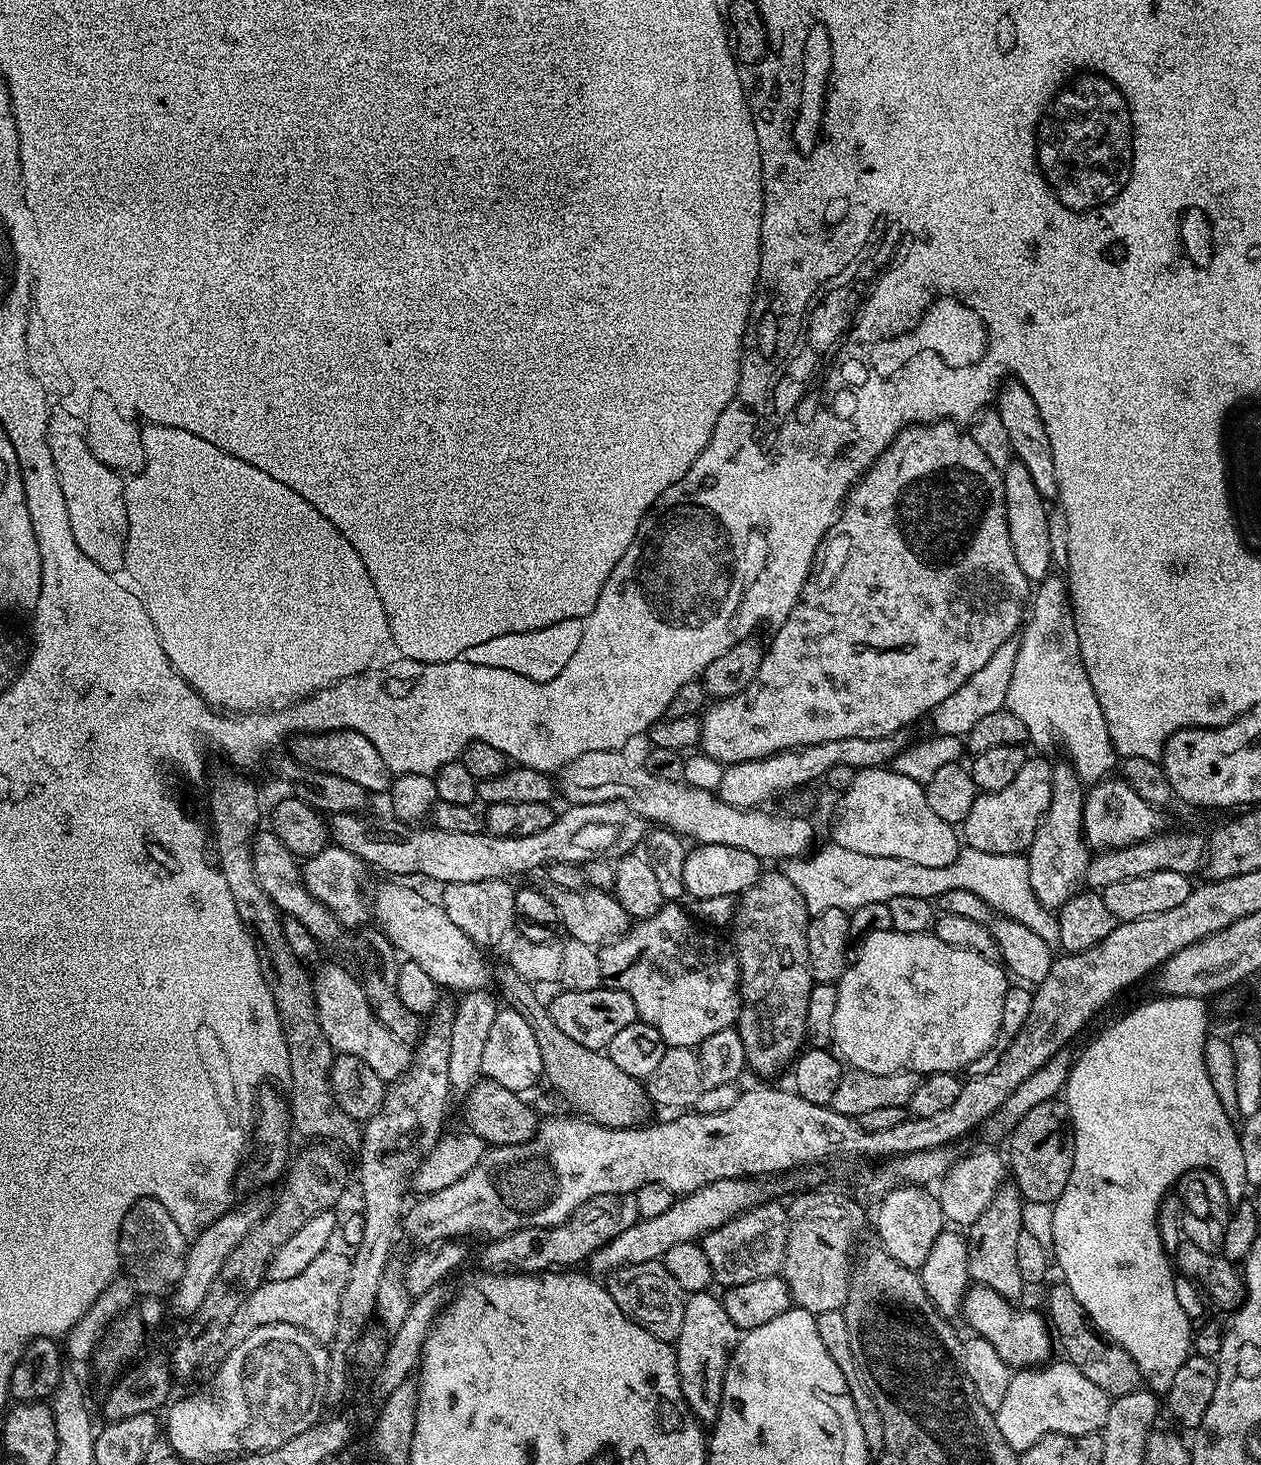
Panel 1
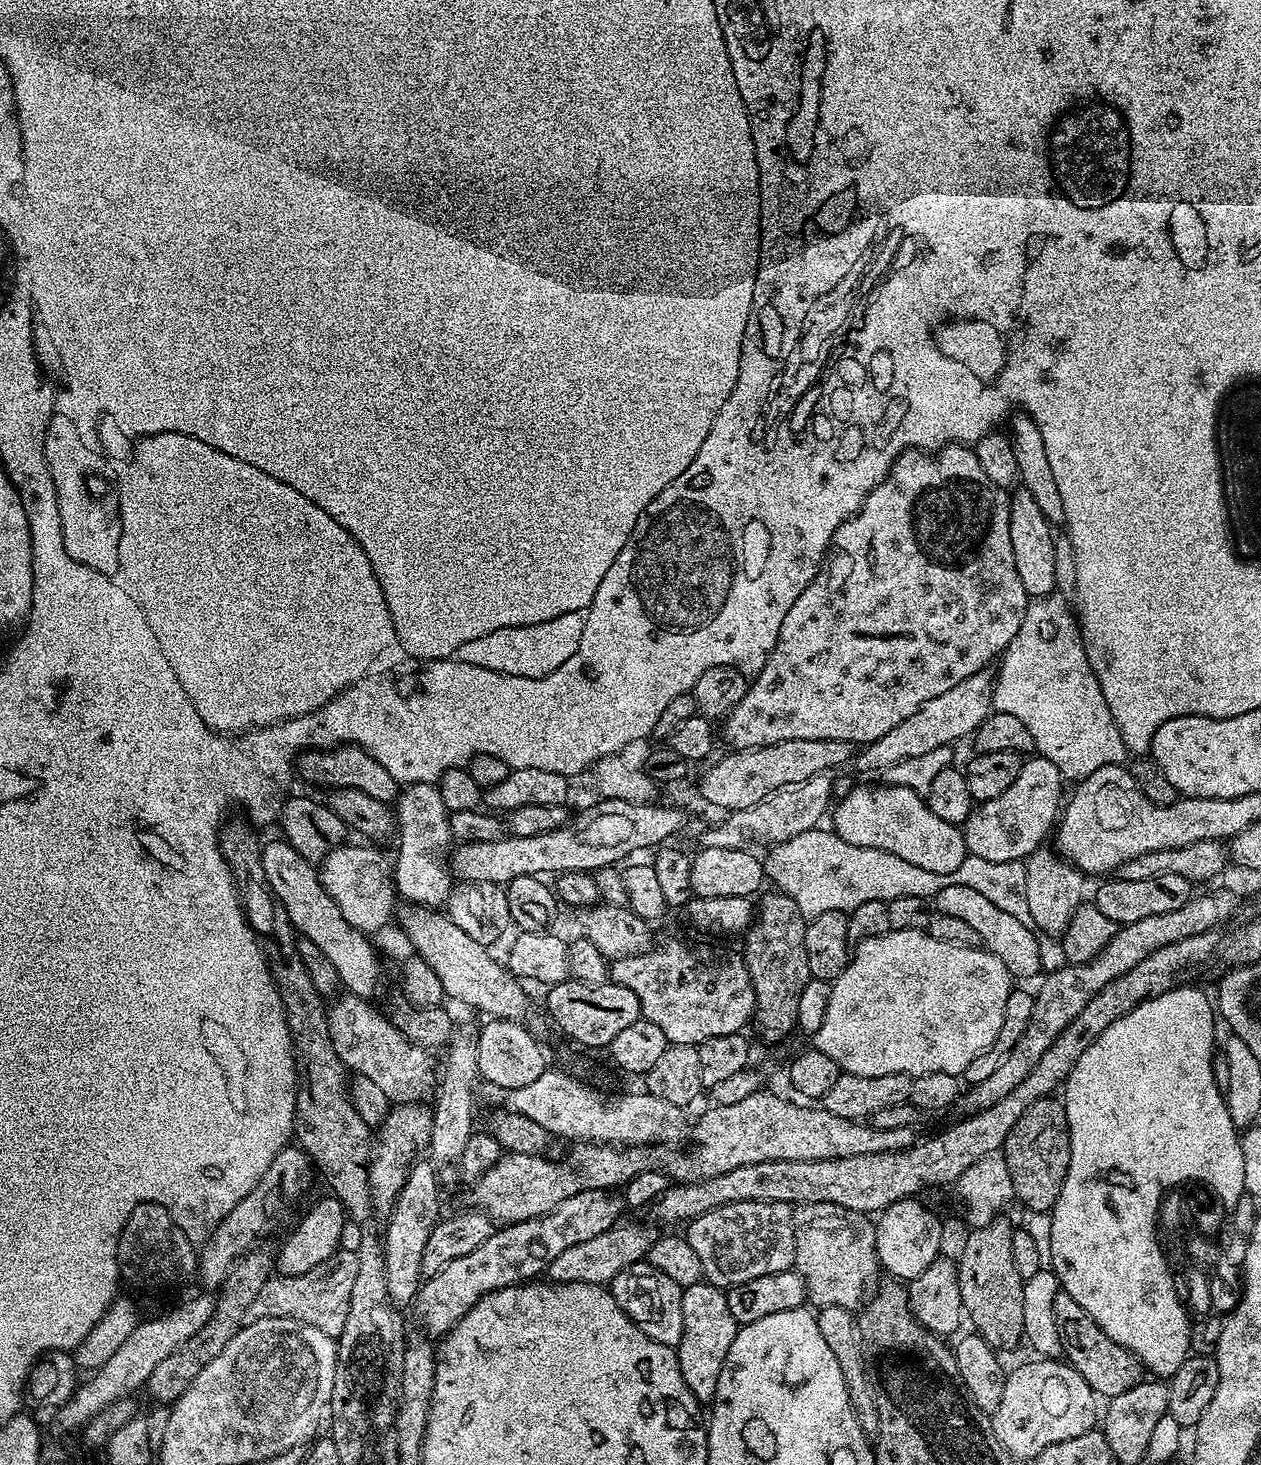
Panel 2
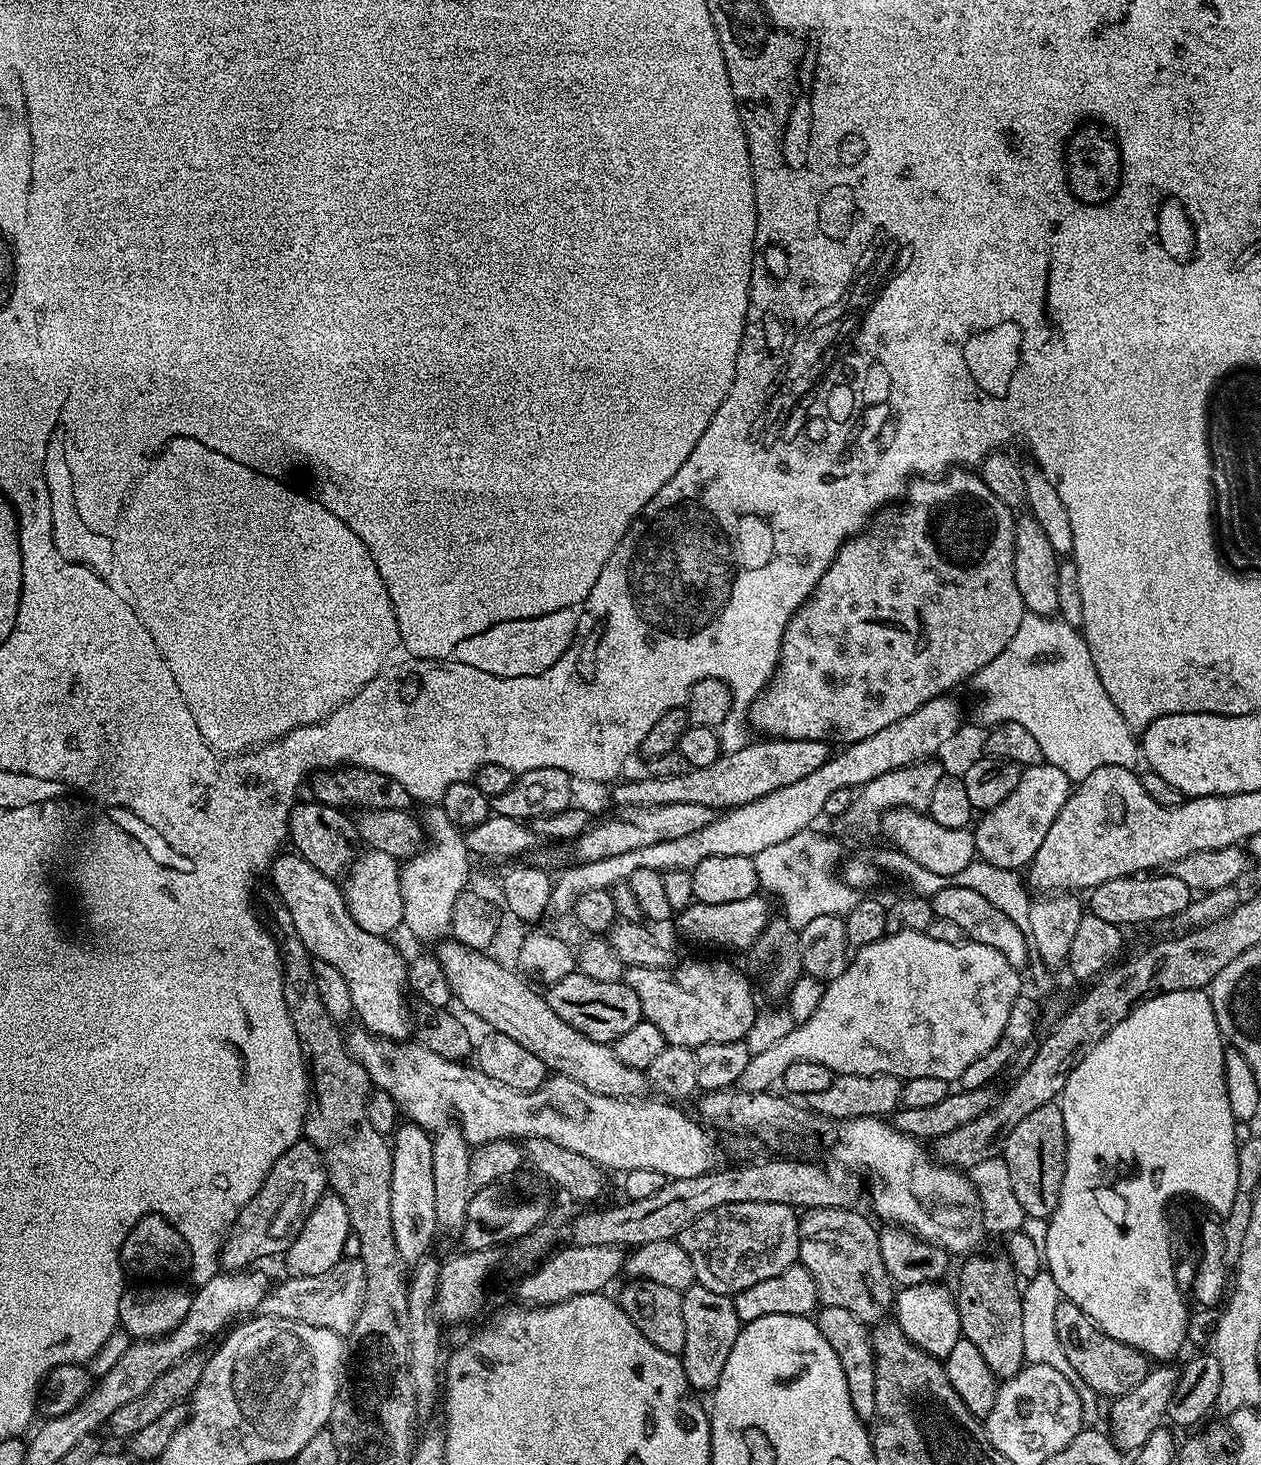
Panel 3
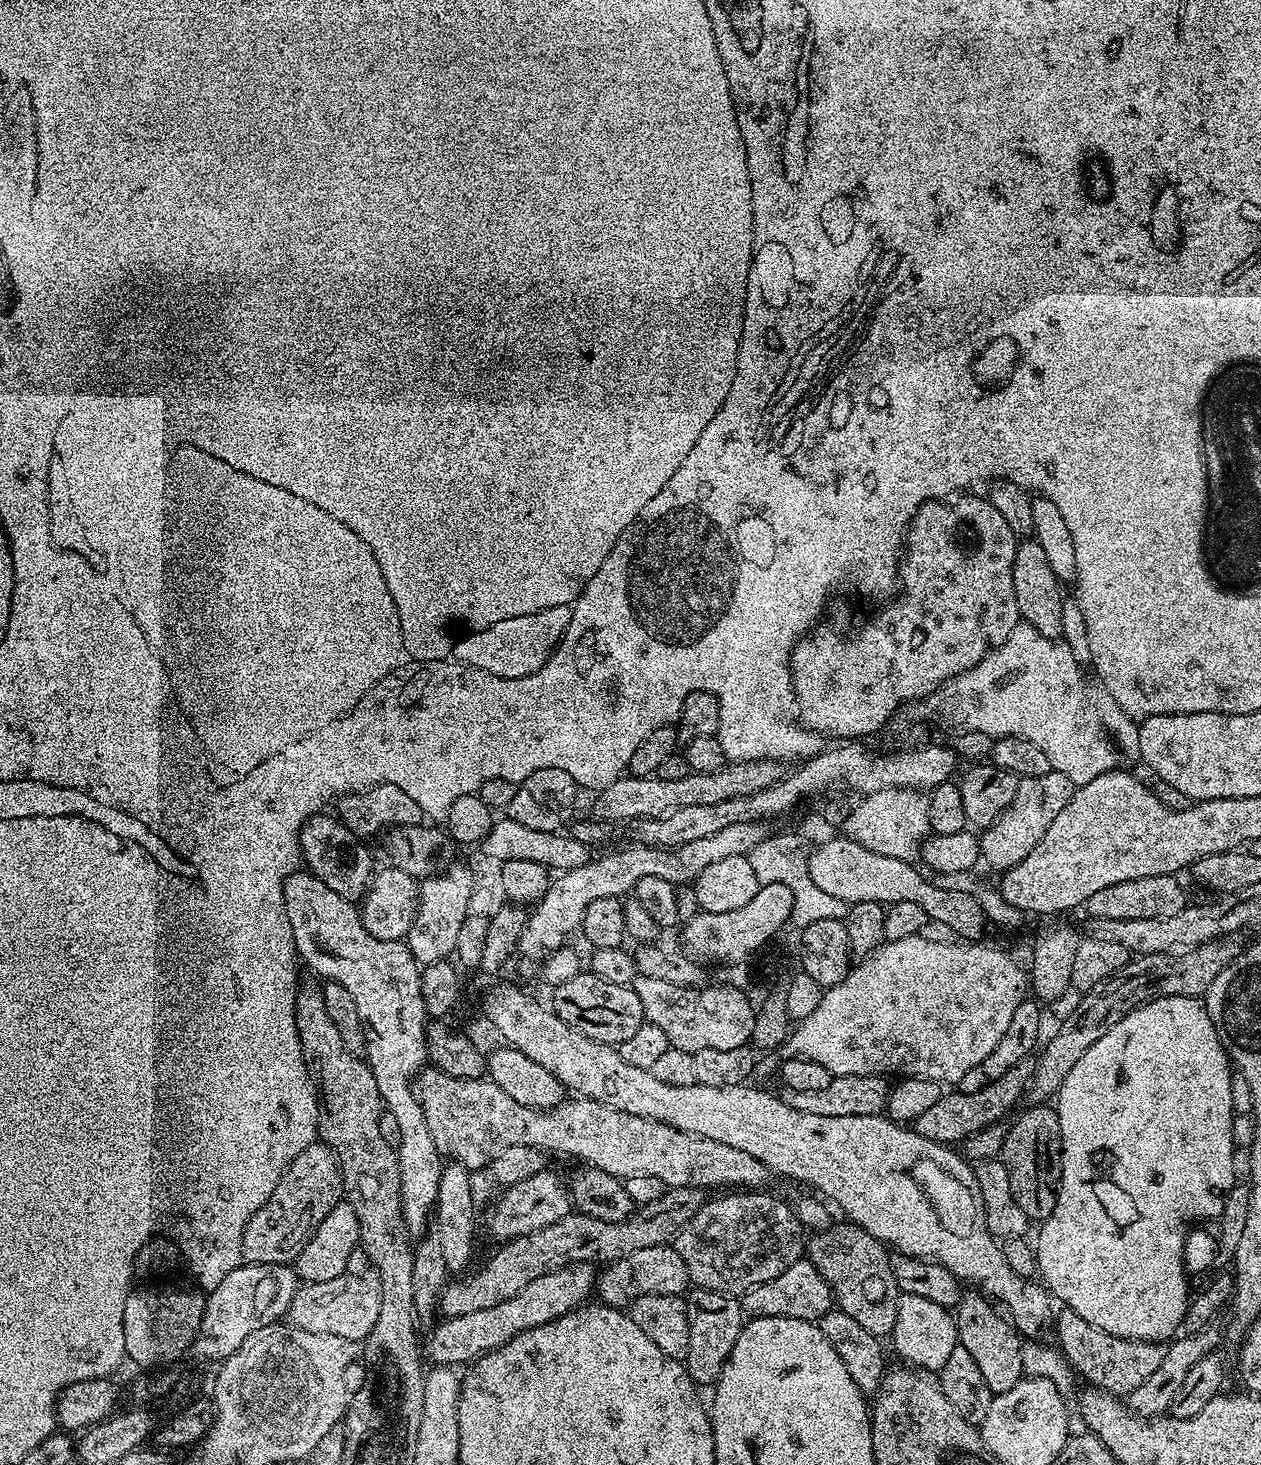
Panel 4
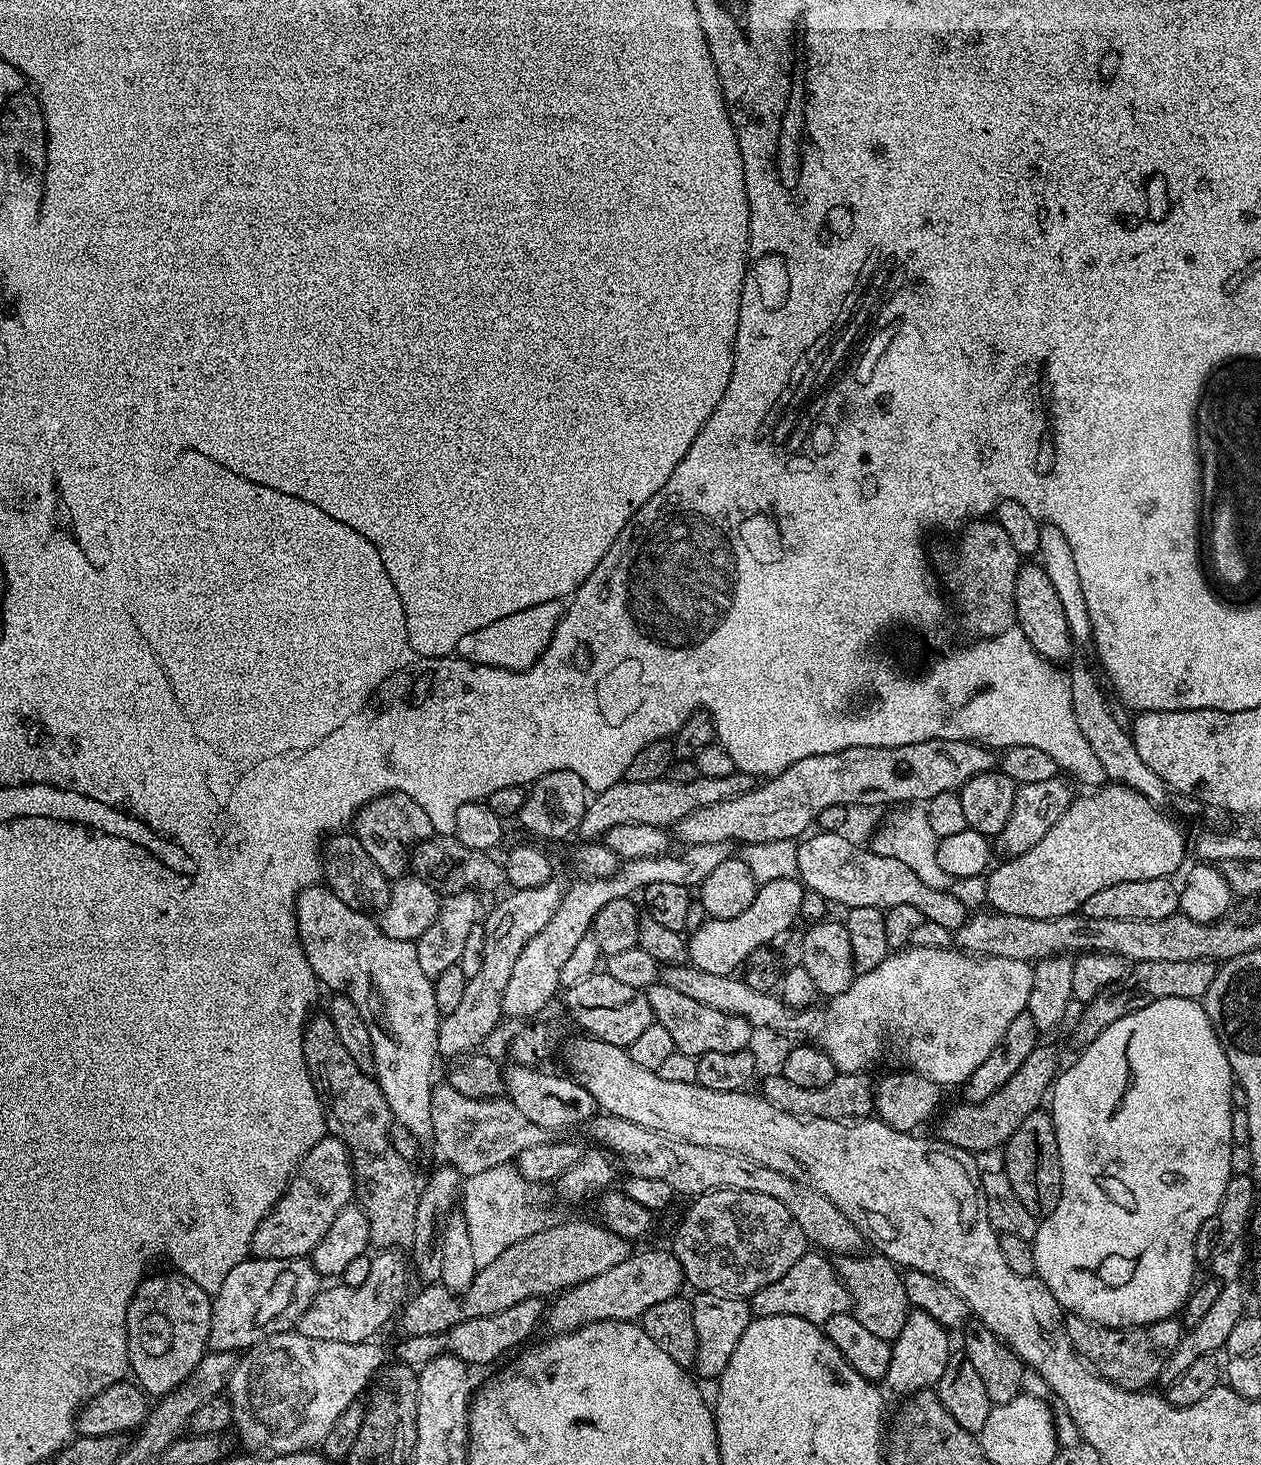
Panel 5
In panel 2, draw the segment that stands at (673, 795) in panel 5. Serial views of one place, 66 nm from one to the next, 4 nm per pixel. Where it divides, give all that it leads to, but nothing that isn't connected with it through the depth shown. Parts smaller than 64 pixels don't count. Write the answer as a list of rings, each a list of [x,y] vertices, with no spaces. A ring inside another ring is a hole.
[[[794,738],[779,740],[765,748],[742,748],[727,753],[700,780],[700,796],[716,808],[724,808],[725,813],[746,810],[766,794],[782,786],[794,786],[794,782],[806,782],[814,774],[831,773],[832,768],[840,768],[851,761],[854,746],[838,738]]]

